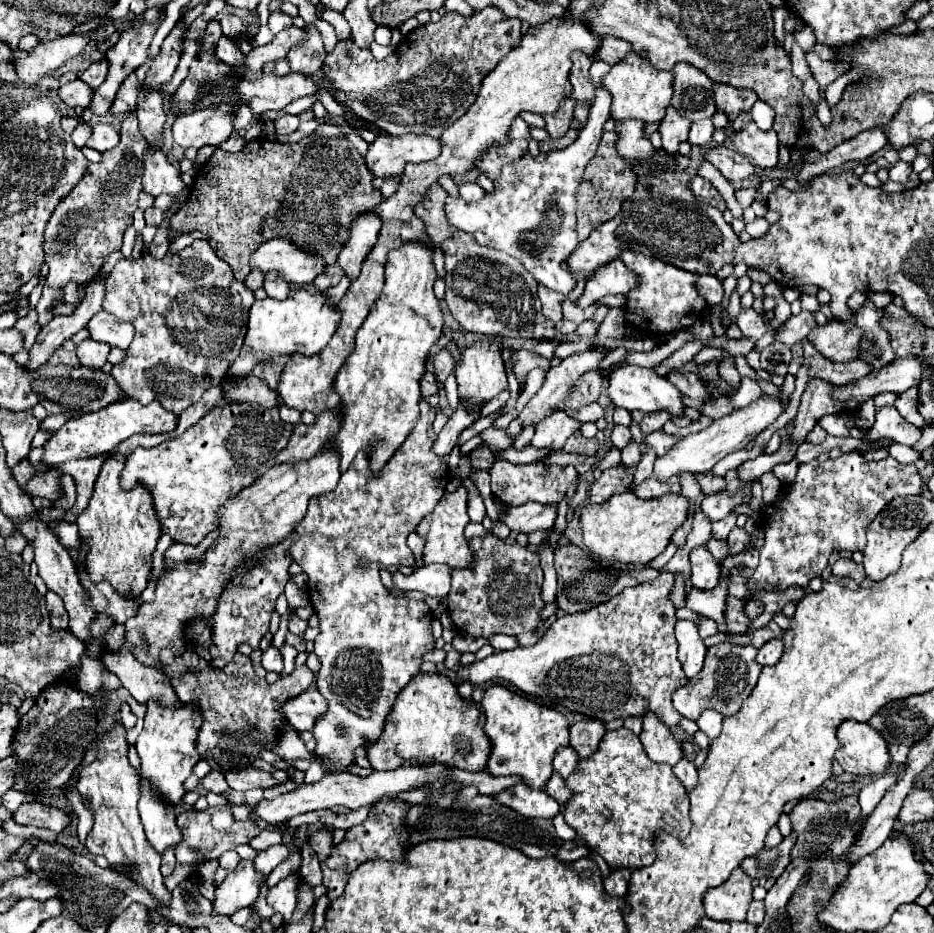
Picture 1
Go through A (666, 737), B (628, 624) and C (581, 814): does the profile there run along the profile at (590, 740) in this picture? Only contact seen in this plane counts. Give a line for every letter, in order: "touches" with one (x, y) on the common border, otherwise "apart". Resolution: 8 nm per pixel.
A: apart
B: touches (599, 720)
C: touches (596, 749)

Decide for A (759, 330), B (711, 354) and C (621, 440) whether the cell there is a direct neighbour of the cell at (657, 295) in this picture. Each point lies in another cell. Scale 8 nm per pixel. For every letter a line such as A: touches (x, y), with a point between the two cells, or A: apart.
A: apart
B: apart
C: apart

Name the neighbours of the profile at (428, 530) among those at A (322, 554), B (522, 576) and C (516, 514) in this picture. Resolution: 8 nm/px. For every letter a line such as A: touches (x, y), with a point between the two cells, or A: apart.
A: touches (429, 512)
B: touches (470, 547)
C: apart

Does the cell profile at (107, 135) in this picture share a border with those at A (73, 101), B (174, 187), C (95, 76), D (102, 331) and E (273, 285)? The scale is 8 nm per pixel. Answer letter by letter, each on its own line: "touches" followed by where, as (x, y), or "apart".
A: apart
B: apart
C: apart
D: apart
E: apart

